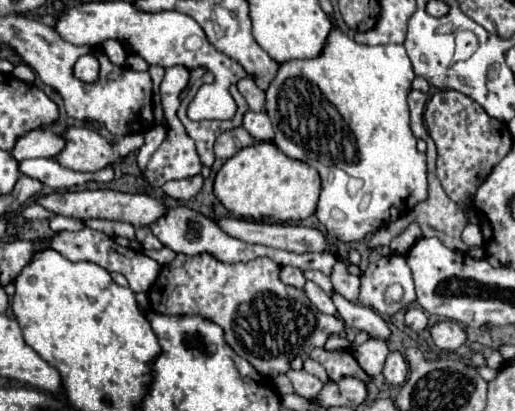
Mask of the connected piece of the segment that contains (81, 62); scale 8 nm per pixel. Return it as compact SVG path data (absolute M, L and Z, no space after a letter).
M94 52L80 56L74 64L74 76L84 82L94 82L98 78L98 70L100 70L100 64Z

